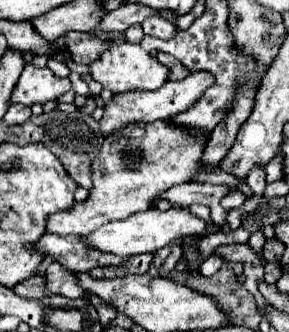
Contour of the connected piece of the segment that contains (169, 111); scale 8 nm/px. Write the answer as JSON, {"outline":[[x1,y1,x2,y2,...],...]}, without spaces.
{"outline":[[195,72,189,74,185,80,179,82,171,82,167,80,159,90,147,92,147,90,131,90,131,92,123,92,123,94,115,94,103,108,103,118,99,120,99,128,103,136,111,136,115,130,129,126,129,124,151,124,155,120,167,120,173,114,187,110,187,106,193,106,199,96,203,94,203,90,207,90,207,86,211,86,215,82,215,78,211,74,203,74,203,72]]}

